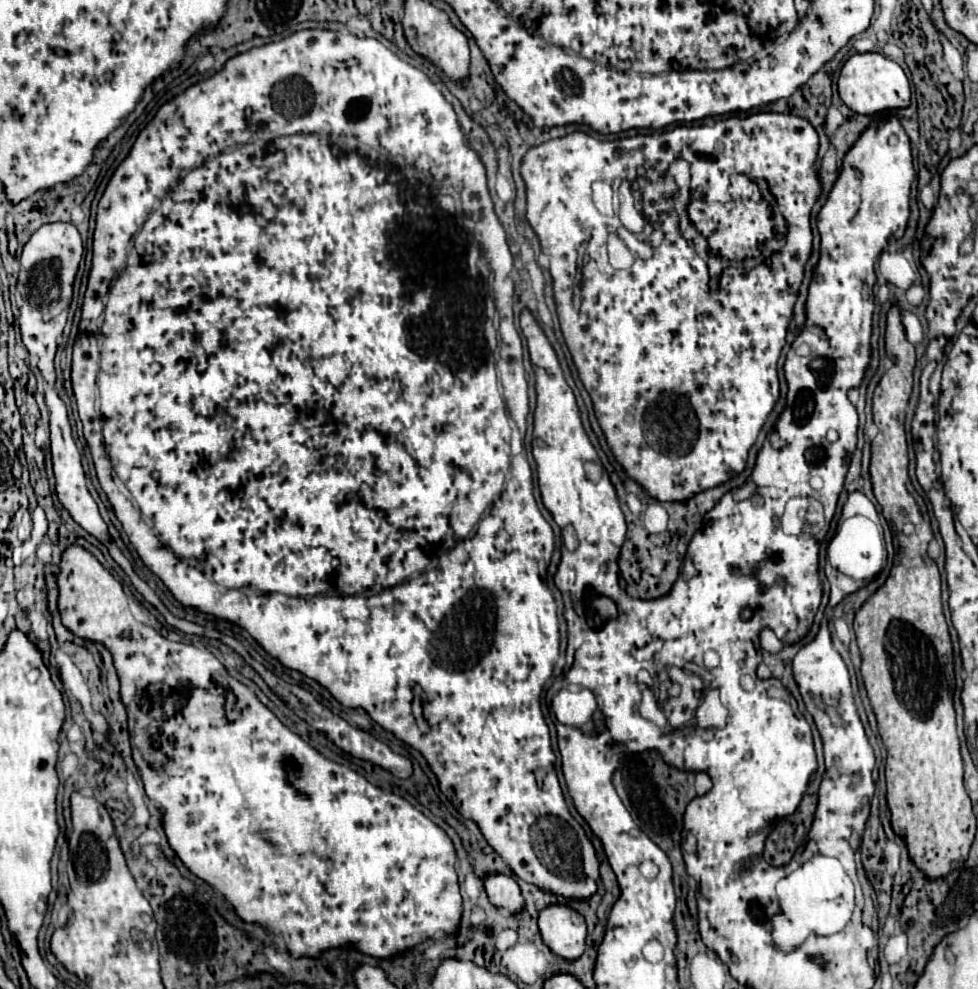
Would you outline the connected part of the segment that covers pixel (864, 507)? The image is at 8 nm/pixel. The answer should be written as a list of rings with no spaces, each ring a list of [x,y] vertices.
[[[851,492],[851,494],[849,494],[849,498],[847,498],[845,506],[843,506],[843,514],[841,514],[841,516],[849,518],[849,516],[857,516],[857,514],[867,516],[867,518],[873,520],[875,524],[879,522],[879,516],[877,516],[877,510],[875,510],[873,502],[871,502],[863,492]]]

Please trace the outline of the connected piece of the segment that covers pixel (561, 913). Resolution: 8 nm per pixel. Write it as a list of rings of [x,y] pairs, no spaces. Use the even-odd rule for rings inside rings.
[[[551,906],[539,914],[545,946],[563,960],[577,960],[585,952],[585,920],[569,906]]]

